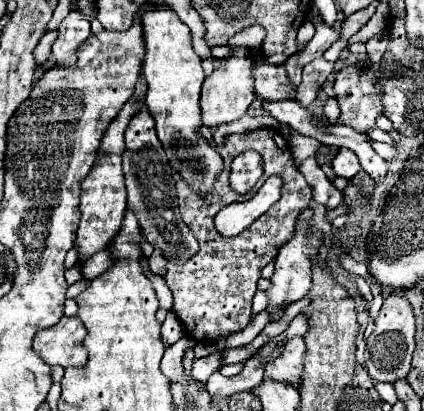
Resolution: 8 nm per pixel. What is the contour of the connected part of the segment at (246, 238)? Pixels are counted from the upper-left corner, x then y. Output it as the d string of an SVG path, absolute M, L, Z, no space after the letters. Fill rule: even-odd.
M255 129L249 133L229 135L225 145L219 147L223 157L223 171L213 185L209 195L197 195L193 187L185 185L181 177L177 179L177 195L179 195L179 211L185 225L193 231L195 239L199 241L199 251L193 259L185 263L173 263L167 259L167 273L165 283L173 293L173 313L181 321L187 331L189 339L197 343L219 343L225 341L229 335L243 331L251 321L251 301L257 291L257 281L261 279L261 269L277 257L277 249L285 243L295 229L295 219L299 211L303 211L312 199L312 189L307 185L303 175L293 167L289 143L275 131L275 129ZM245 149L257 149L263 159L263 175L255 186L262 186L271 175L281 175L283 189L281 199L257 221L253 221L245 231L235 237L219 235L213 227L213 217L225 205L233 201L245 201L245 197L237 195L229 187L229 165L233 157Z

